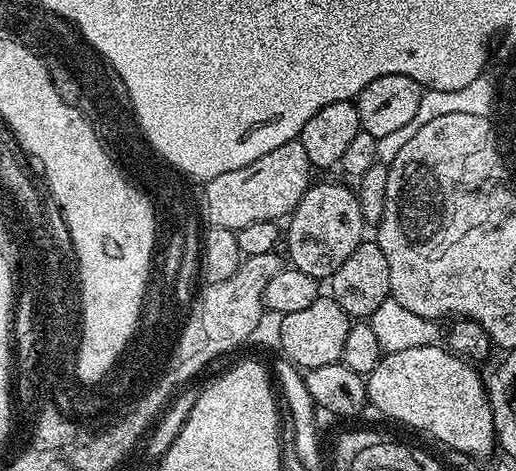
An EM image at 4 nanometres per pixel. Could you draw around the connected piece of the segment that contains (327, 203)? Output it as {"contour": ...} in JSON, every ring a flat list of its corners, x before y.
{"contour":[[313,183,298,202,287,224,286,244,288,240,291,267,302,270,302,274,310,274,310,278,321,282,335,274,338,266,342,266,342,262,354,254,366,236,362,206,358,206,355,191,344,184]]}

